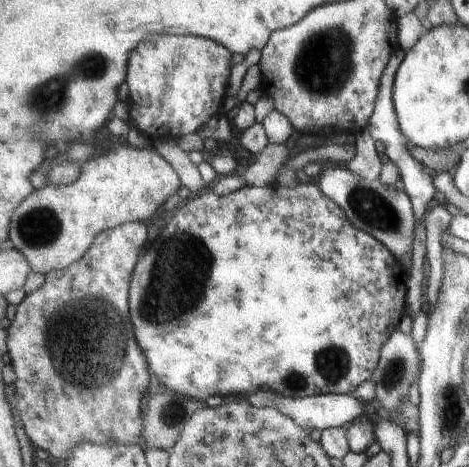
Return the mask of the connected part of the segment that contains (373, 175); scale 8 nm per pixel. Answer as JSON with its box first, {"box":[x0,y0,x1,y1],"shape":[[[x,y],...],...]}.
{"box":[350,129,384,180],"shape":[[[368,129],[354,136],[357,144],[356,157],[351,161],[350,169],[354,175],[360,176],[365,180],[377,180],[382,175],[384,163],[374,147],[374,137]]]}

